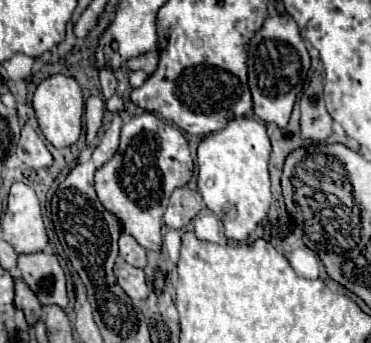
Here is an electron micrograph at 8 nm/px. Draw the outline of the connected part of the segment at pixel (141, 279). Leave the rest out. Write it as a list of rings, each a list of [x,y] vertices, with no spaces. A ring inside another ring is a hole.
[[[117,258],[115,266],[113,266],[113,272],[117,276],[119,286],[125,290],[125,294],[133,302],[147,298],[149,290],[147,290],[147,282],[145,282],[145,276],[143,276],[143,270],[141,268],[129,266],[123,258]]]

